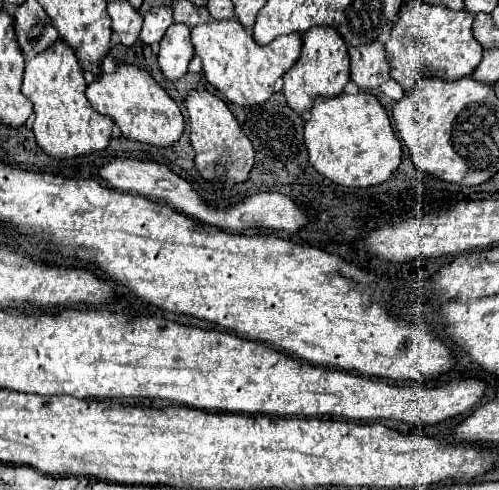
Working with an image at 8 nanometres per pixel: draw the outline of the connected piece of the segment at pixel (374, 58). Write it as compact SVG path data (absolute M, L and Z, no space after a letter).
M373 42L373 44L363 44L361 48L353 48L353 52L349 52L351 56L351 80L359 86L361 92L367 90L375 90L379 88L383 82L389 80L389 64L385 60L385 50L381 42Z

